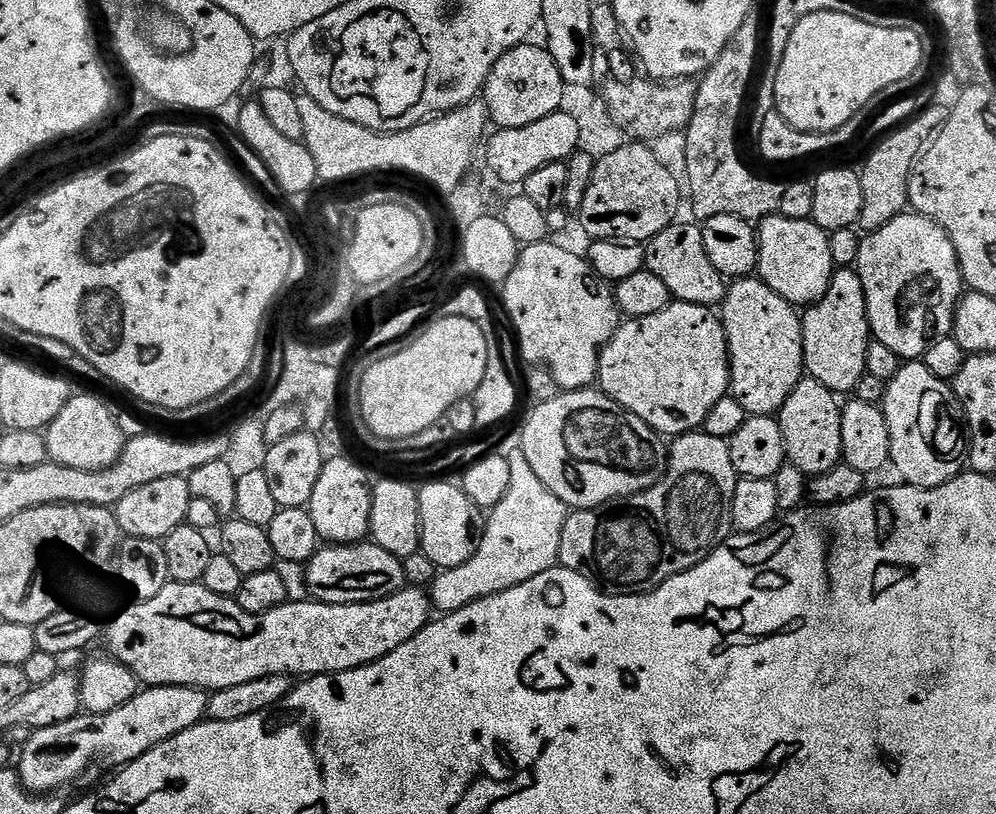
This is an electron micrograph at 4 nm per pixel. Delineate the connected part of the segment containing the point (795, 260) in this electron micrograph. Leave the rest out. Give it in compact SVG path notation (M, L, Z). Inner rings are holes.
M779 214L766 216L758 224L760 241L759 279L774 294L786 298L797 310L807 310L817 304L830 290L834 265L830 258L829 233L824 232L813 220L786 218Z

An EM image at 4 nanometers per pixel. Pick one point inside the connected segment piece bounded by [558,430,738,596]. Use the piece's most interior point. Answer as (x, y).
(634, 544)

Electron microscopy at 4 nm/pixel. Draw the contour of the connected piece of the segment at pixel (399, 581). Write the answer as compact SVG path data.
M371 542L328 544L307 565L308 594L322 604L361 604L381 600L405 587L404 561Z

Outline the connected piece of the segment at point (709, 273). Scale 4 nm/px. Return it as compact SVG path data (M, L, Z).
M677 222L662 234L647 241L645 267L666 283L673 299L679 303L702 305L704 308L713 309L723 305L728 284L706 255L705 243L702 241L703 229L695 223L692 224Z

